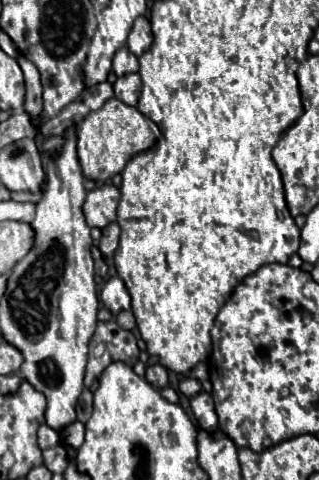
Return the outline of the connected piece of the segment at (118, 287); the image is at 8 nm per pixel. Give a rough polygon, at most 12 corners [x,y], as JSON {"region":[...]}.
{"region":[[111,277],[101,301],[113,315],[131,309],[131,297],[121,277]]}

